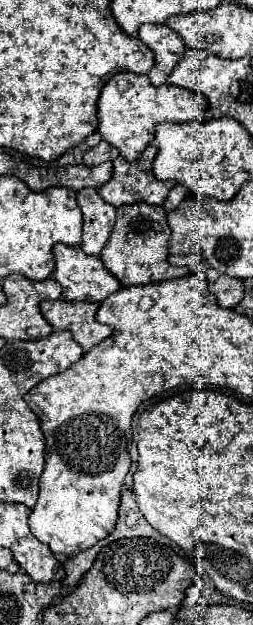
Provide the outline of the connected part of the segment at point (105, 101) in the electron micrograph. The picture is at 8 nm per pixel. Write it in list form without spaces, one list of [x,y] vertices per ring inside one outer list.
[[[116,73],[102,89],[98,101],[98,119],[100,119],[98,131],[104,137],[104,141],[114,145],[126,161],[136,161],[136,157],[140,157],[140,153],[152,141],[158,123],[204,121],[206,113],[208,113],[208,101],[202,93],[192,93],[192,89],[172,87],[172,85],[154,87],[148,75]]]

